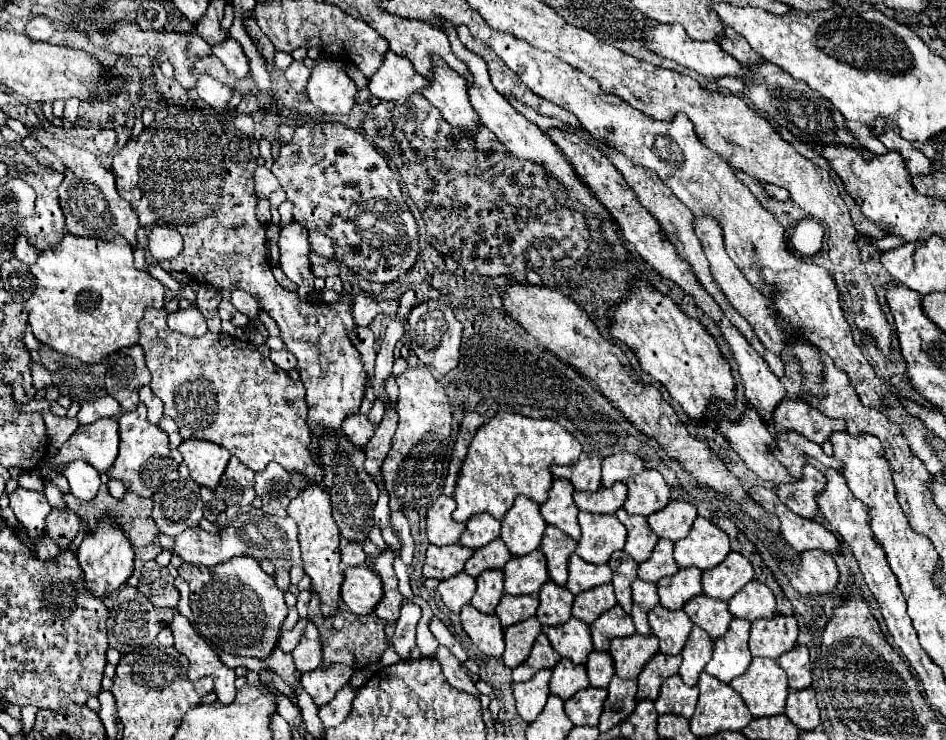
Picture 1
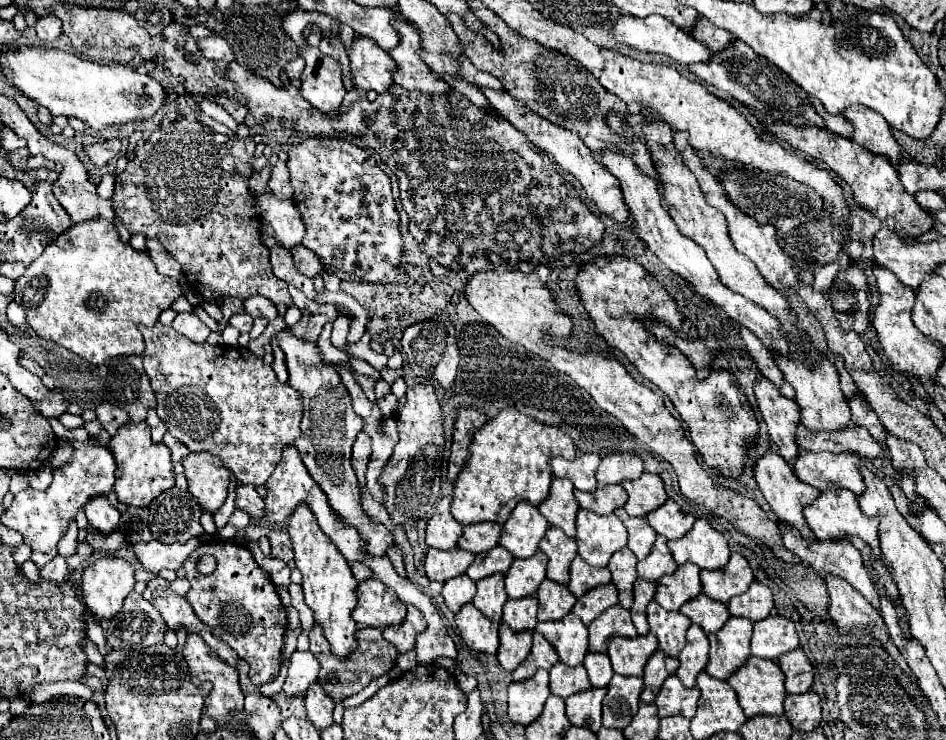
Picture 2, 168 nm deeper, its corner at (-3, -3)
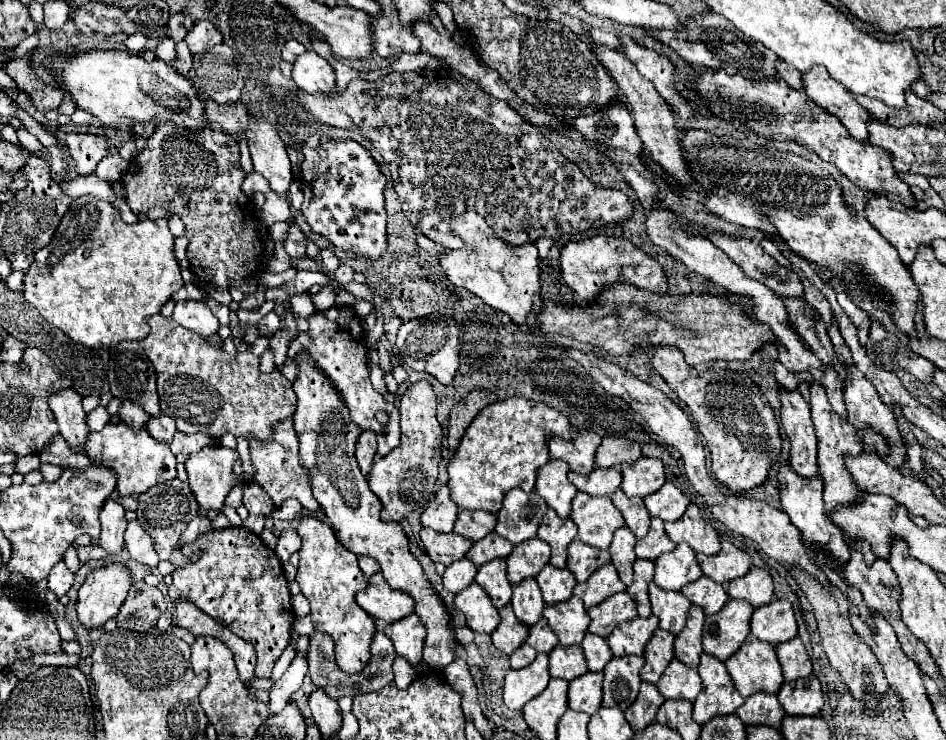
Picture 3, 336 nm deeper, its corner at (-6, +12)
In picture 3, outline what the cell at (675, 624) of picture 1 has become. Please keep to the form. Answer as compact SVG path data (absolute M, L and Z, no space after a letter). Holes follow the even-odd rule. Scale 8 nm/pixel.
M652 582L650 602L652 602L652 614L660 618L662 630L668 630L676 636L686 626L686 614L690 608L690 600L684 594L662 590Z

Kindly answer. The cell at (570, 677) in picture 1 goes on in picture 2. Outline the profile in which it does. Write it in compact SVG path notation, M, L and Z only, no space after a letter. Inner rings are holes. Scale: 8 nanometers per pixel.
M559 661L549 671L549 689L553 695L559 695L565 699L565 697L575 695L577 691L585 691L589 687L591 687L591 683L589 683L589 677L587 677L587 671L583 665L569 667Z

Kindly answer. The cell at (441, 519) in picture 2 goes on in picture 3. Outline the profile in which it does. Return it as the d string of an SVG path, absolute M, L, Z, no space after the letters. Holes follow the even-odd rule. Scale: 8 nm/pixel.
M442 486L436 492L436 498L424 510L420 522L422 522L422 526L432 528L436 532L452 532L456 516L458 516L458 506L450 500L448 486Z

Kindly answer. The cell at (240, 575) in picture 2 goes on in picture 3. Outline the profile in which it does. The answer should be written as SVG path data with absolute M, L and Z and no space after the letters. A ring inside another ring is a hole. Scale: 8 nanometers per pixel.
M242 526L210 530L192 544L182 546L186 558L192 558L198 550L202 550L200 560L188 562L172 574L174 582L168 588L168 596L172 600L186 598L194 602L208 616L250 642L258 656L256 678L270 678L274 662L290 640L294 620L290 590L280 560L262 544L258 534Z

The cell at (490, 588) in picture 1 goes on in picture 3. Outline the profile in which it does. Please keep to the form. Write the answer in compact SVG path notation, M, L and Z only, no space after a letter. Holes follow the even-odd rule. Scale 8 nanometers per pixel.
M496 558L480 566L476 574L476 582L480 584L480 588L484 588L484 592L490 596L496 608L506 606L510 602L512 584L506 578L506 562L502 558Z

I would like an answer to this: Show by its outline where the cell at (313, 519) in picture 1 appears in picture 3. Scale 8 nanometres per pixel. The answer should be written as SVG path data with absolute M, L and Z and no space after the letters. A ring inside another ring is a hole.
M304 516L296 528L298 536L302 538L300 548L300 566L296 574L296 582L300 584L302 594L308 598L312 608L312 622L314 628L326 632L334 638L336 650L336 664L344 672L360 672L364 664L370 660L370 640L374 636L374 618L362 608L358 608L354 596L366 586L366 578L358 566L358 558L354 552L346 550L338 538L334 536L332 528L314 516Z

